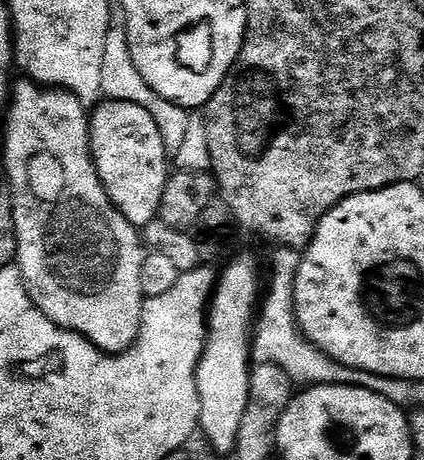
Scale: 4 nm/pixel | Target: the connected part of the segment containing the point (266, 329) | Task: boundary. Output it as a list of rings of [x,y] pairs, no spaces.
[[[279,248],[274,259],[272,290],[263,298],[251,336],[251,360],[254,365],[289,365],[302,363],[306,357],[318,357],[318,348],[298,330],[294,313],[293,283],[301,263],[301,252],[297,248]]]

